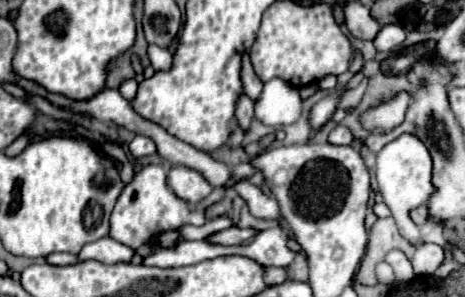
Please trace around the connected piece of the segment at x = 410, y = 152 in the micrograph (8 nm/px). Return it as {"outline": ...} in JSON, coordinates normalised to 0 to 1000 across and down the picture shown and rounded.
{"outline":[[[862,451],[858,465],[849,465],[845,478],[828,485],[815,512],[811,512],[811,620],[815,620],[815,646],[824,660],[824,680],[832,687],[832,700],[841,707],[858,781],[884,808],[888,822],[905,815],[905,788],[901,788],[901,761],[892,761],[892,747],[884,741],[880,714],[905,687],[914,687],[927,653],[931,653],[931,613],[927,613],[927,519],[918,505],[918,492],[888,451]]]}

